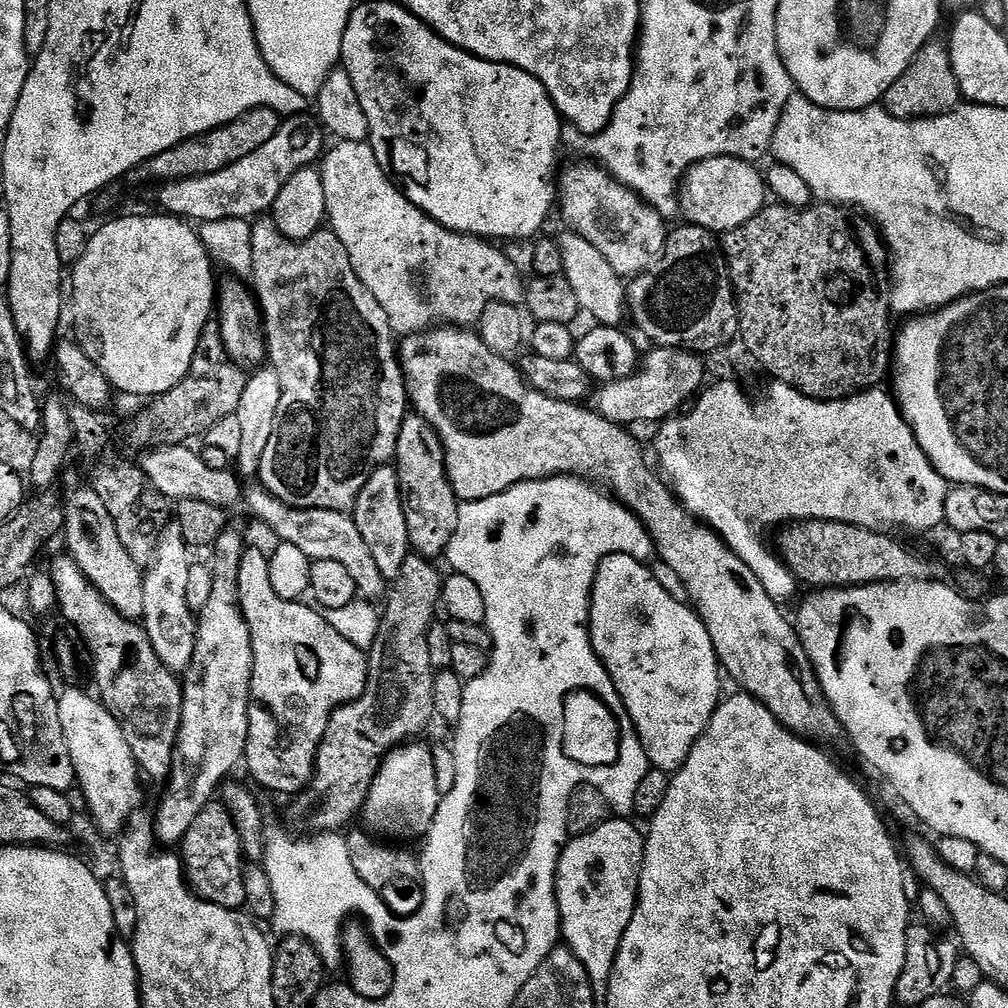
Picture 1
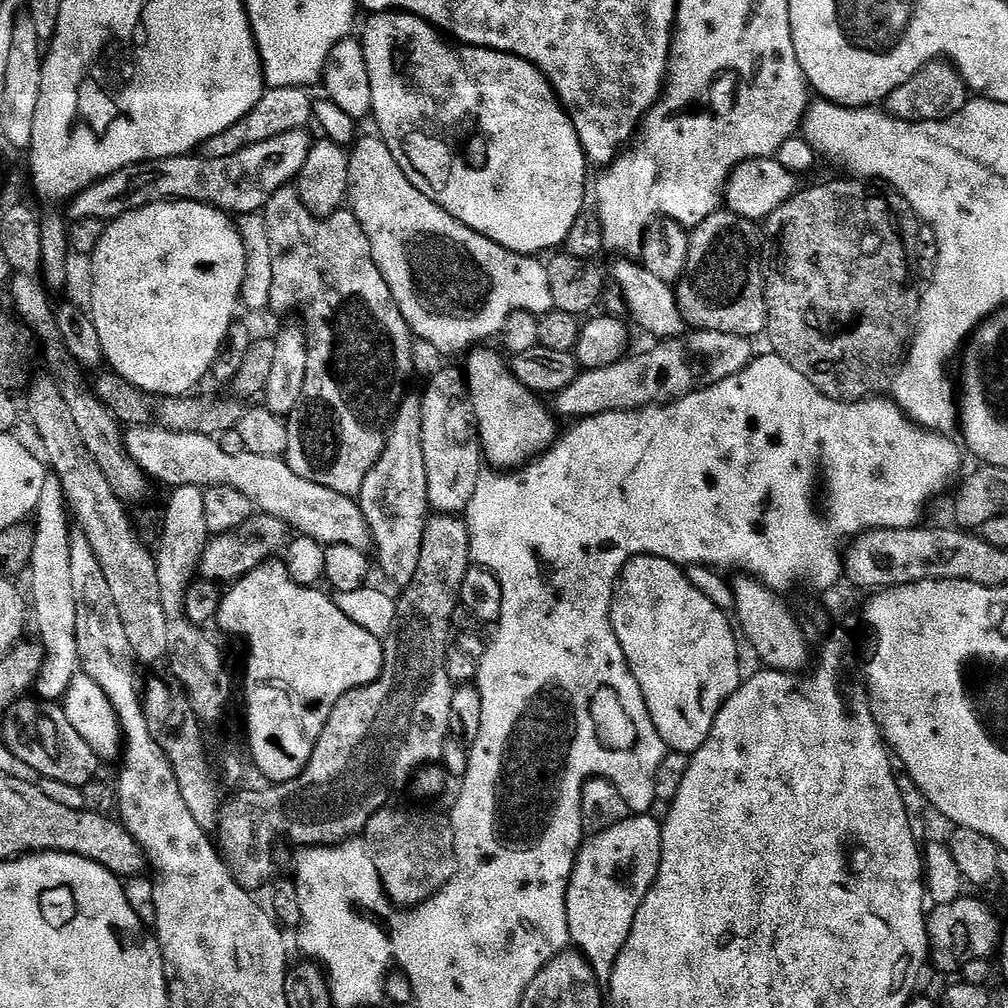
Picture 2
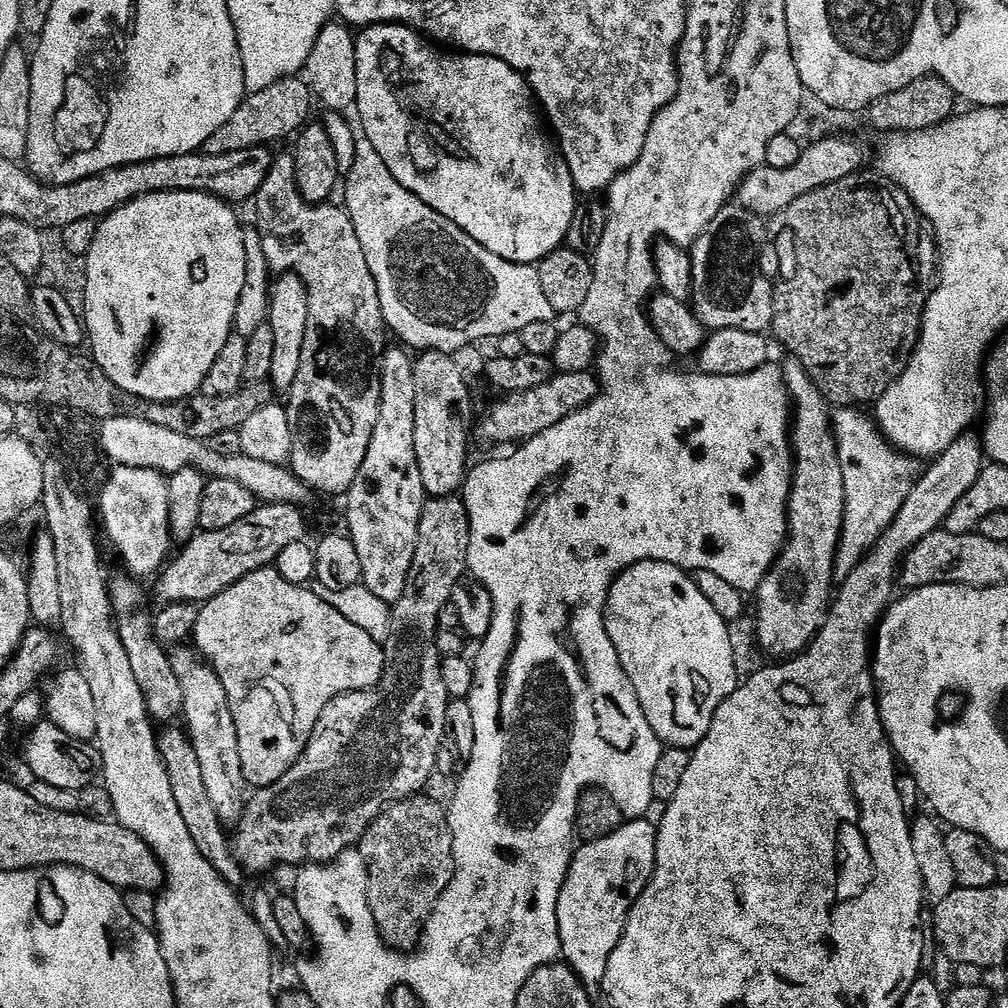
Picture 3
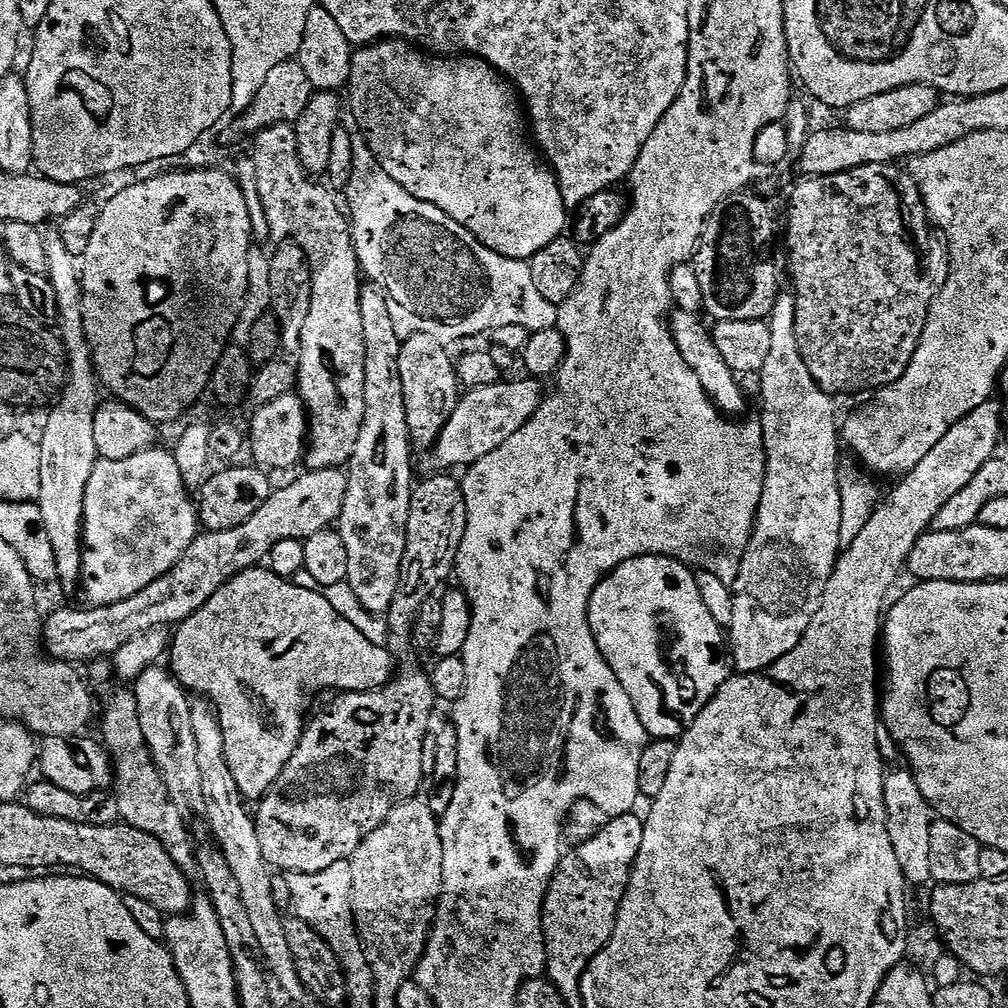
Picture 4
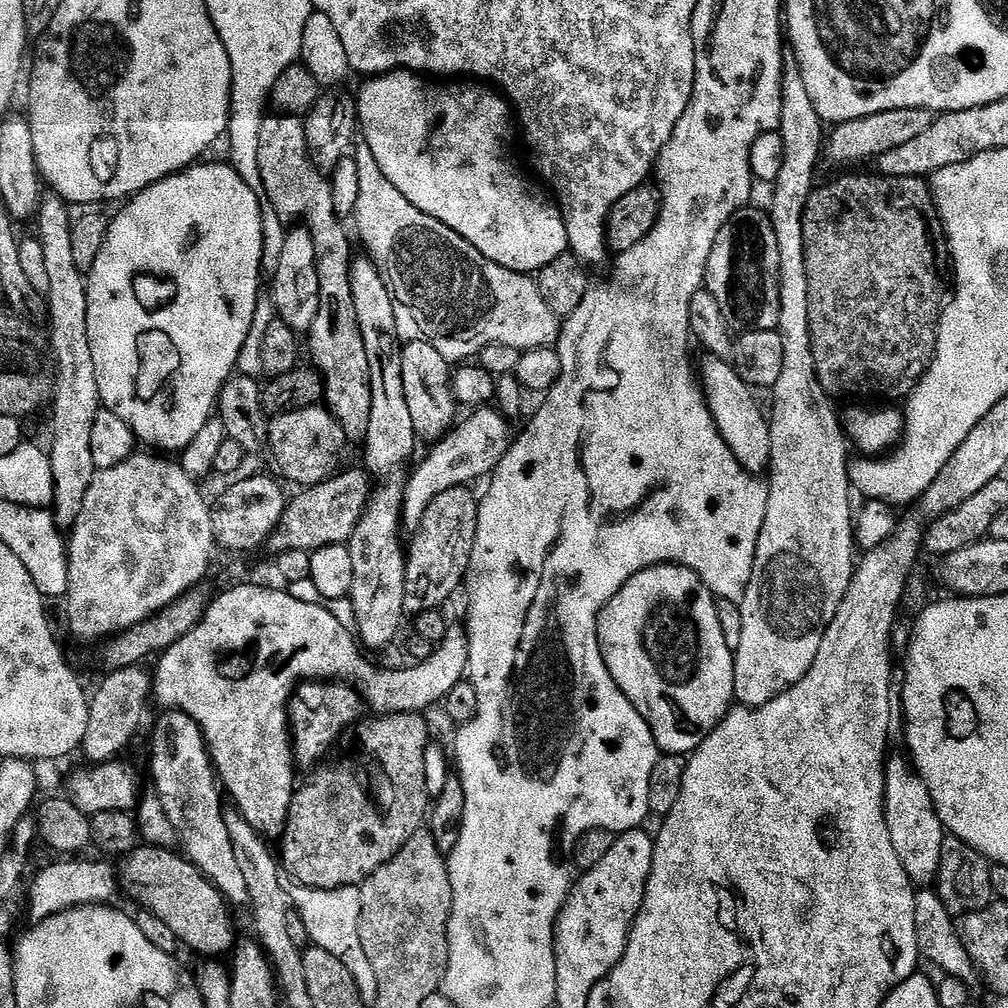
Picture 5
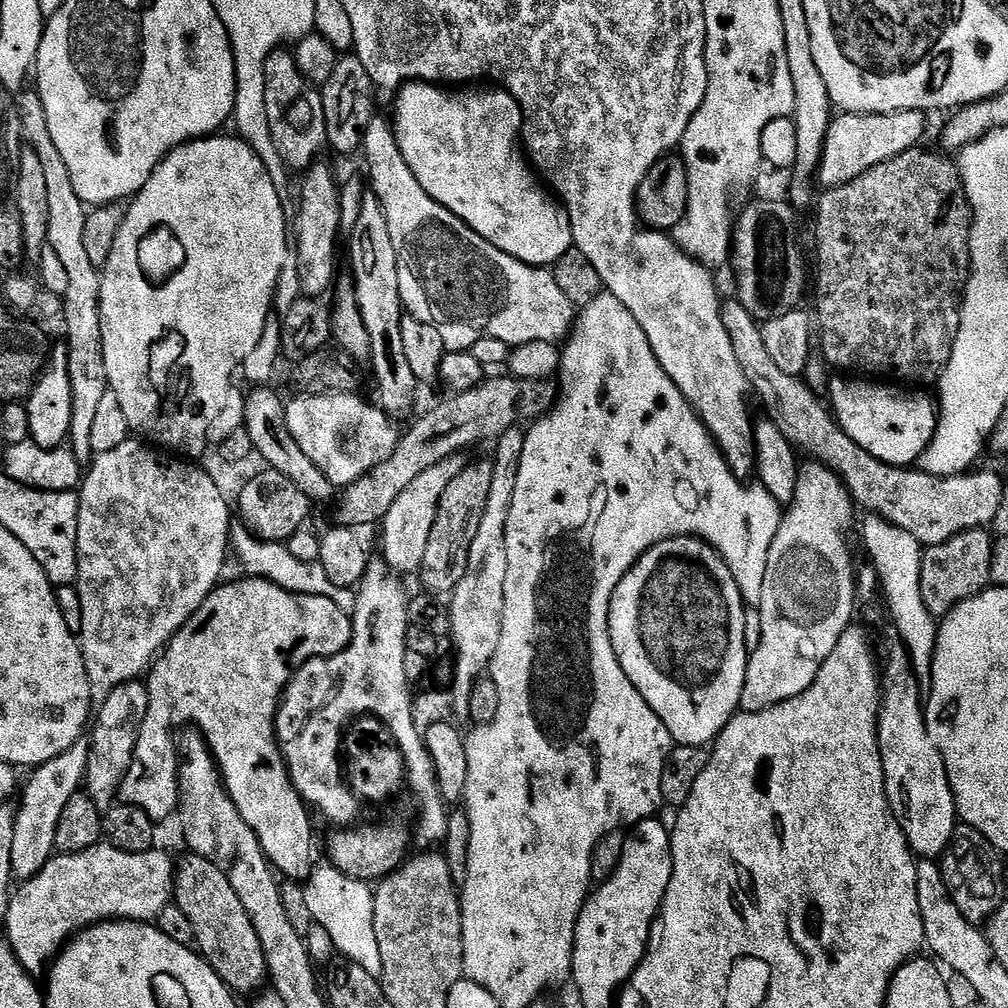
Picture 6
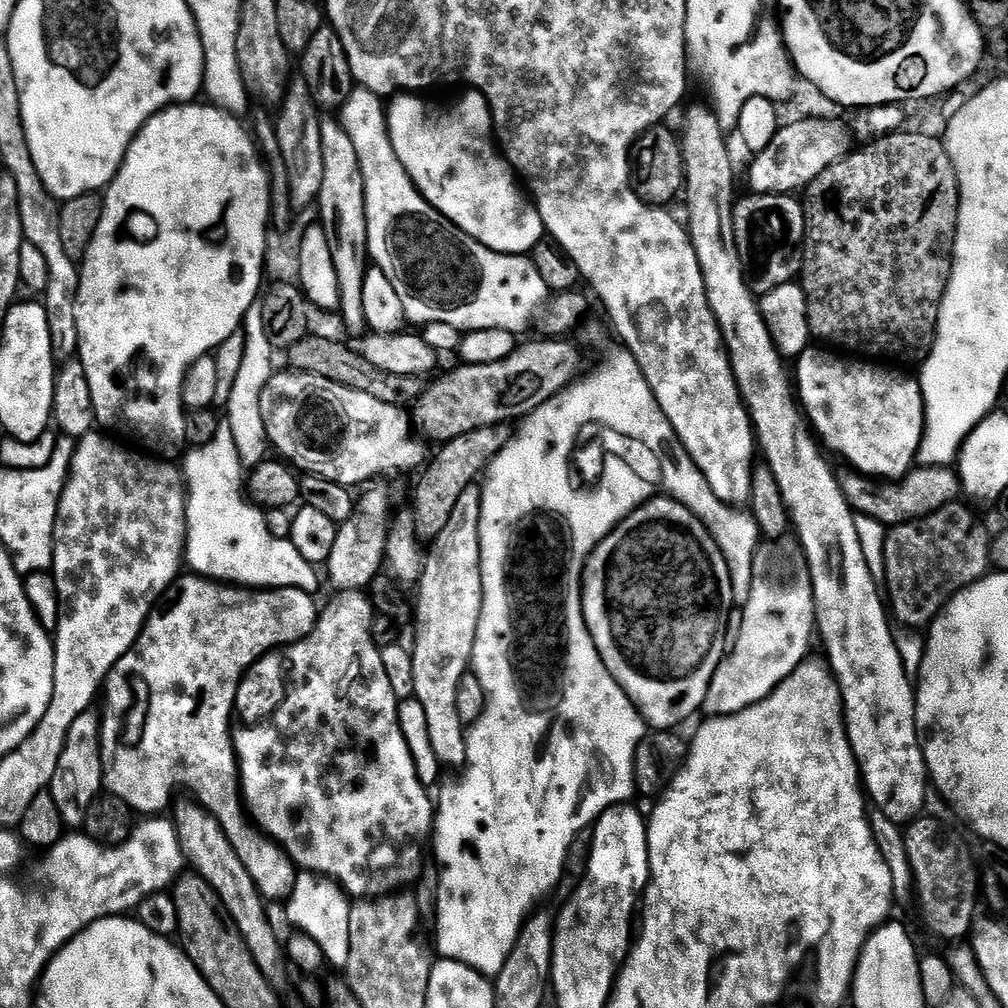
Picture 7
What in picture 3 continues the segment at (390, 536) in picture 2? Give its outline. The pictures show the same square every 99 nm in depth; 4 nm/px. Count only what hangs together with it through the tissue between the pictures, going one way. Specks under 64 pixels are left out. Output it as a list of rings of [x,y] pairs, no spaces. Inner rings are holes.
[[[391,347],[383,355],[381,369],[381,402],[375,430],[371,436],[364,462],[357,474],[357,482],[365,492],[375,492],[378,498],[388,500],[416,500],[423,486],[414,448],[414,412],[416,393],[413,359],[405,349]],[[376,478],[384,478],[386,486],[376,487]]]

